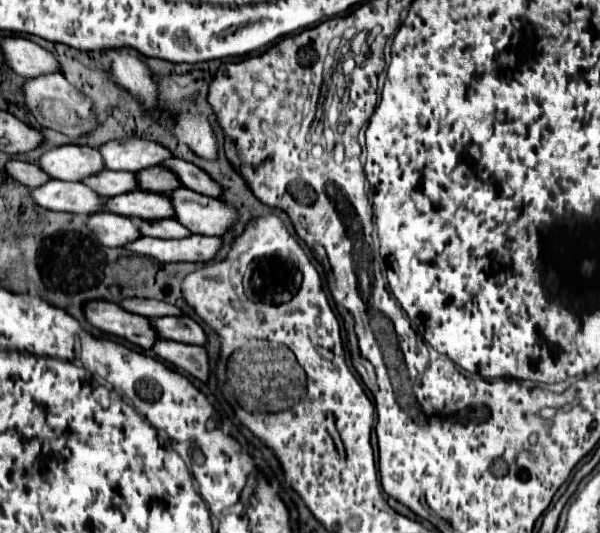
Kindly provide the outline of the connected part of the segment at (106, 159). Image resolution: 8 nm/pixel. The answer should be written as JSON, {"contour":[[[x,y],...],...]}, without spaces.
{"contour":[[[124,138],[102,144],[100,156],[106,170],[136,172],[140,168],[160,164],[160,160],[164,160],[164,156],[172,156],[172,152],[156,142],[140,138]]]}

